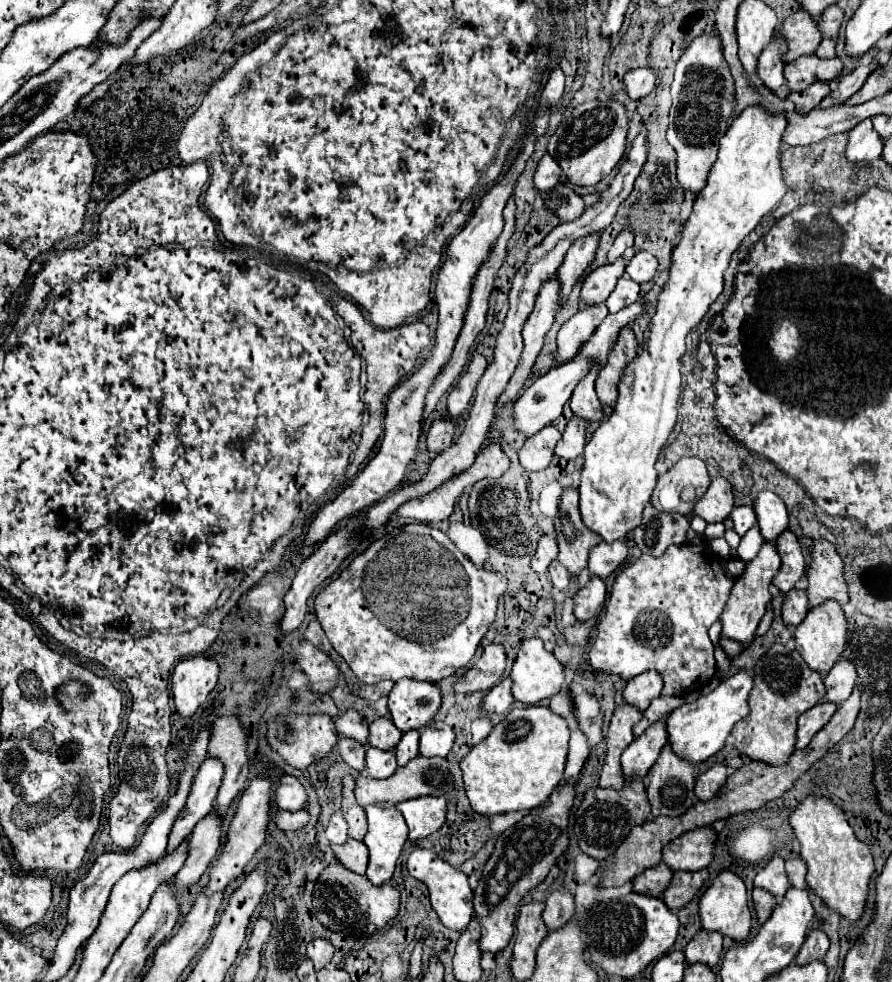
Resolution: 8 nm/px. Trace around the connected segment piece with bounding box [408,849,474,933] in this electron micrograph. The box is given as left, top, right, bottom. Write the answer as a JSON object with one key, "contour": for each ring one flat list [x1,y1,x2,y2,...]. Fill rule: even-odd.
{"contour":[[414,849,408,857,408,871,414,879,420,879,422,883,426,883,428,891,430,891,430,903,432,909,438,913,440,921,444,923,444,927,452,929,452,931,464,931,468,927,468,921,474,917,474,907,472,907,472,889,468,885,468,877,454,869,452,865,448,865,446,861,442,861,438,855,434,855,428,849]]}

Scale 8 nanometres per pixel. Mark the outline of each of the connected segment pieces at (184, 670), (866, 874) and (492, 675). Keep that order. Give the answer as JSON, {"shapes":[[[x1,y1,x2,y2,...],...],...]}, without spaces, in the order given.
{"shapes":[[[196,655,182,659,172,671,172,697,180,717,192,717,218,683,218,663]],[[804,799,790,815,790,825,800,841,800,855,808,867,808,887,828,909,856,923,864,915,868,885,876,871,868,845,856,839,844,813,828,799]],[[488,645,482,653,482,657,458,679,454,685,456,693,474,693,494,687,506,667,506,651,504,645]]]}

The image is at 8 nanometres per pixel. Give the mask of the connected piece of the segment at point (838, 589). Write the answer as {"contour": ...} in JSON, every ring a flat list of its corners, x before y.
{"contour":[[816,541,812,545,812,563,808,569,808,601,812,607,824,601,838,601,846,605,848,585,844,579,844,561,830,541]]}

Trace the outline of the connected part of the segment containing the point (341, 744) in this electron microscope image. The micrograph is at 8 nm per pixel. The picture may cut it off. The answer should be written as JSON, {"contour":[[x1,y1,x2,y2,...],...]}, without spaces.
{"contour":[[342,737,338,741,338,751,342,755,342,759,358,773,362,773,366,769,366,747,360,745,358,741,354,739,346,739]]}

